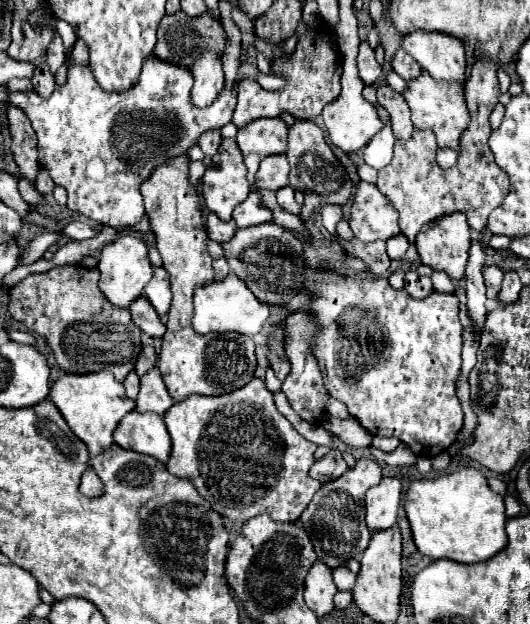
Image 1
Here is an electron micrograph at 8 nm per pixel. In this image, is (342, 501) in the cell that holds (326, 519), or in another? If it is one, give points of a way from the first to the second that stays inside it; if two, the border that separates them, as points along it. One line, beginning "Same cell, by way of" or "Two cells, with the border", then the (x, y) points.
Same cell, by way of (330, 508)

